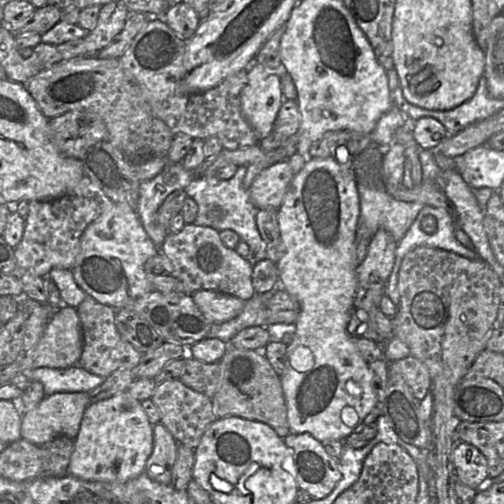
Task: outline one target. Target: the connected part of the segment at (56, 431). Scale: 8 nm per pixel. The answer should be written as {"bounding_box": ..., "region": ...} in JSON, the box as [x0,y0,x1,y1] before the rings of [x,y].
{"bounding_box":[21,392,89,446],"region":[[[87,392],[55,393],[44,397],[36,407],[23,413],[21,438],[37,446],[58,436],[75,439],[89,405]]]}

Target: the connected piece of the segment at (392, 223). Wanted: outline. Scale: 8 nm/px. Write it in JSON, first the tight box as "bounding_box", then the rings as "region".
{"bounding_box":[357,183,424,244],"region":[[[357,183],[357,190],[360,209],[357,237],[371,238],[378,229],[385,229],[398,244],[424,207],[419,202],[395,200],[366,183]]]}

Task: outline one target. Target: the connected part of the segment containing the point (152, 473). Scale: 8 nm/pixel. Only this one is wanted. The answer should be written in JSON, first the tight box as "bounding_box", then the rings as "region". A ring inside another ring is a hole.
{"bounding_box":[145,423,179,484],"region":[[[162,423],[154,425],[153,439],[153,451],[146,462],[145,473],[155,482],[170,484],[179,443]]]}

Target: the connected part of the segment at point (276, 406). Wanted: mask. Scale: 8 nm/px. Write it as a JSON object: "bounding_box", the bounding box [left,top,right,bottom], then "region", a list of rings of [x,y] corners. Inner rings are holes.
{"bounding_box":[211,345,290,438],"region":[[[229,345],[219,365],[220,382],[211,398],[216,417],[237,416],[261,421],[271,426],[281,438],[285,438],[290,433],[290,426],[280,376],[276,374],[264,354],[261,351]]]}

